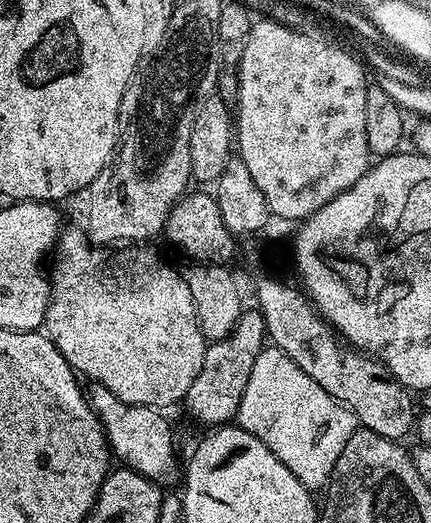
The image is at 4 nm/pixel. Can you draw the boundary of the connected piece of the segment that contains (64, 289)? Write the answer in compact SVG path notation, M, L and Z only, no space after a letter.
M65 227L60 233L59 240L56 241L54 255L51 257L53 260L52 272L50 271L50 295L43 327L46 329L48 339L54 342L54 346L62 354L62 358L66 358L66 362L71 366L73 372L81 377L89 376L89 381L106 386L106 390L110 390L110 394L122 398L122 402L127 404L168 410L171 404L179 405L190 390L190 386L194 386L194 378L198 378L198 370L202 370L206 341L198 326L194 298L190 298L190 286L186 286L183 275L179 271L176 273L166 261L159 260L154 253L147 252L144 248L147 247L101 246L88 239L87 231L83 227Z

